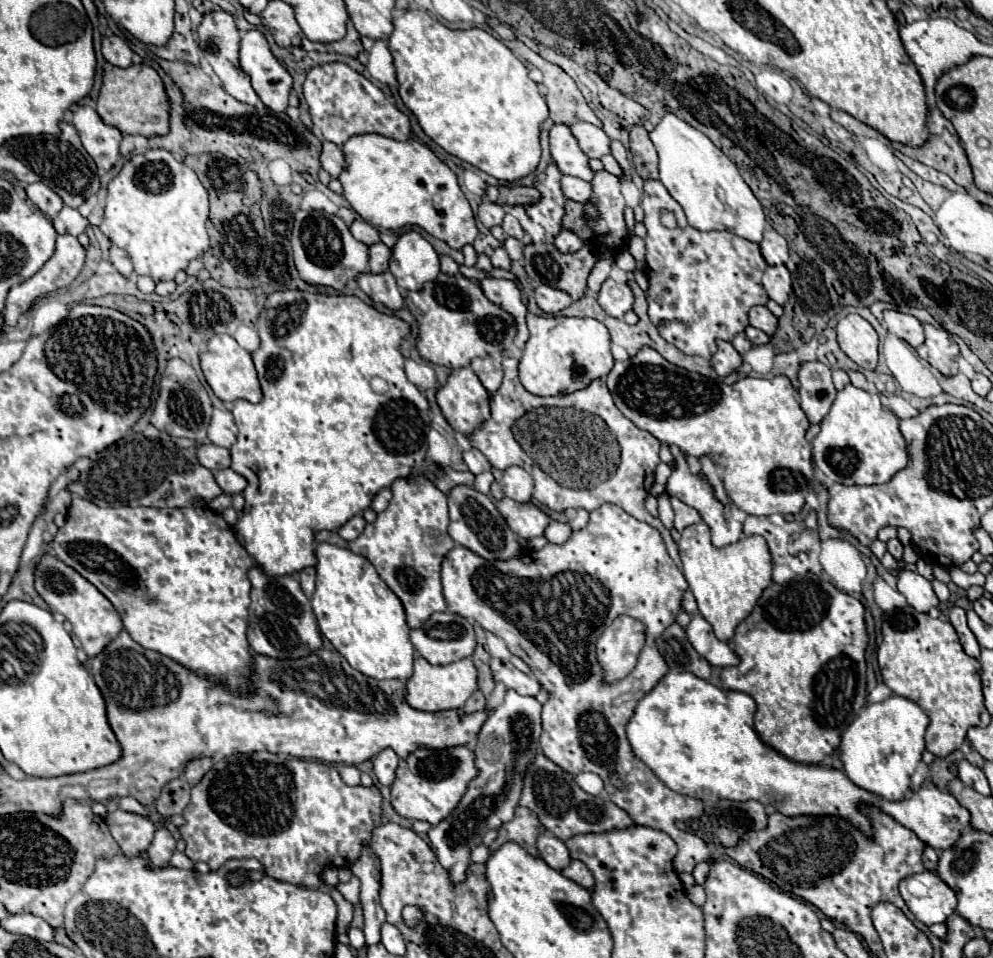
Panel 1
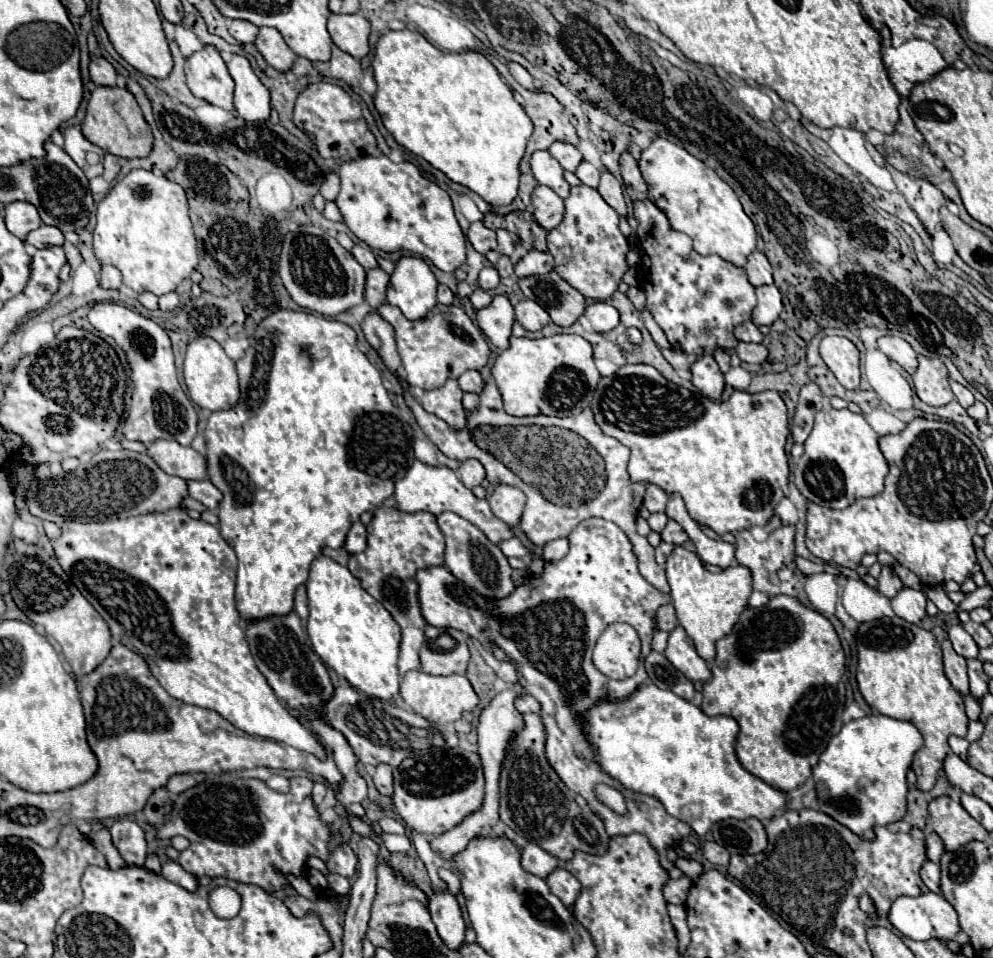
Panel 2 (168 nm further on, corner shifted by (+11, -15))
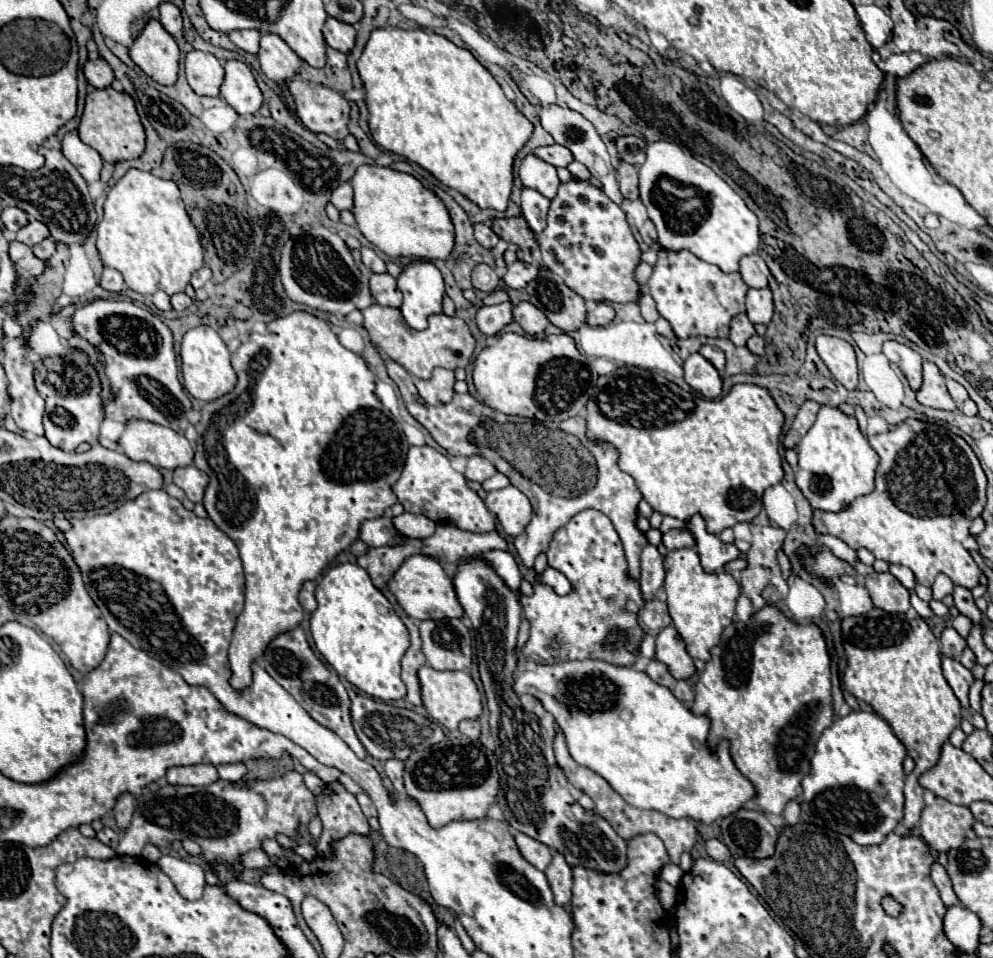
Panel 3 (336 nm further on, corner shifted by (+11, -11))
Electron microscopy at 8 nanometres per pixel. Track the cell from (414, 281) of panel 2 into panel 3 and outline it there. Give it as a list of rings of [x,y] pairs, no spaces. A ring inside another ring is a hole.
[[[411,262],[397,278],[403,294],[401,314],[415,330],[427,328],[427,318],[441,314],[445,284],[441,272],[431,262]]]

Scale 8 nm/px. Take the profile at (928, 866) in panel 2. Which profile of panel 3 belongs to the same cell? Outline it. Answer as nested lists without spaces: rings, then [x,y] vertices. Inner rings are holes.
[[[935,862],[935,864],[931,866],[931,880],[933,880],[935,888],[939,890],[941,900],[945,902],[945,906],[955,906],[955,904],[959,904],[959,898],[957,898],[955,892],[953,892],[953,884],[951,884],[951,880],[949,880],[949,876],[947,876],[947,870],[945,870],[939,862]]]

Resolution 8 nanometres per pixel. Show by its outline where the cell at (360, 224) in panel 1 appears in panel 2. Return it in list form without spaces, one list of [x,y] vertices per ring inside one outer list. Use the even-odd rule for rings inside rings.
[[[355,244],[351,254],[355,256],[355,260],[363,266],[363,268],[377,268],[377,262],[375,262],[375,254],[371,248],[367,246],[361,246],[361,244]]]

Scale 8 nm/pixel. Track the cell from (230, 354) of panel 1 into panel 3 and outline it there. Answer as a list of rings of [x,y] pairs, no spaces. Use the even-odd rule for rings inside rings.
[[[197,326],[189,330],[181,340],[181,372],[183,372],[183,386],[185,390],[203,402],[217,400],[219,396],[225,396],[231,392],[231,388],[237,382],[237,374],[231,368],[231,354],[221,340],[221,336],[209,328],[209,326]]]

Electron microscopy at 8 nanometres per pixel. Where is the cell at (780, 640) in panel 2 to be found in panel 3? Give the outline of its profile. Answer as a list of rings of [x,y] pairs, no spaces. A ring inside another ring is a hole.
[[[767,606],[767,608],[759,610],[759,612],[755,612],[747,622],[733,622],[731,626],[727,626],[723,636],[721,636],[721,642],[711,650],[711,660],[707,662],[707,668],[699,674],[699,680],[695,684],[695,702],[691,706],[691,712],[697,714],[697,716],[707,716],[711,720],[709,738],[707,738],[709,750],[715,750],[715,746],[721,740],[729,740],[731,758],[733,758],[735,766],[739,768],[739,772],[753,784],[753,788],[755,788],[753,802],[757,804],[757,808],[763,814],[781,816],[787,802],[801,798],[801,780],[809,772],[809,760],[815,754],[815,742],[823,734],[823,730],[831,726],[833,716],[835,716],[835,712],[833,712],[833,698],[831,698],[831,672],[829,672],[829,664],[831,664],[831,660],[829,660],[829,654],[827,654],[825,638],[823,638],[821,630],[815,624],[799,626],[799,624],[791,622],[789,618],[785,618],[781,614],[781,610],[777,610],[775,606]]]

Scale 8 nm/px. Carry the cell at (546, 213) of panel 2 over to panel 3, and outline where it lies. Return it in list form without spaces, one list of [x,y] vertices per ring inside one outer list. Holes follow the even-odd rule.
[[[523,188],[521,192],[521,216],[527,220],[527,226],[539,234],[547,226],[547,210],[549,200],[541,196],[537,190]]]

